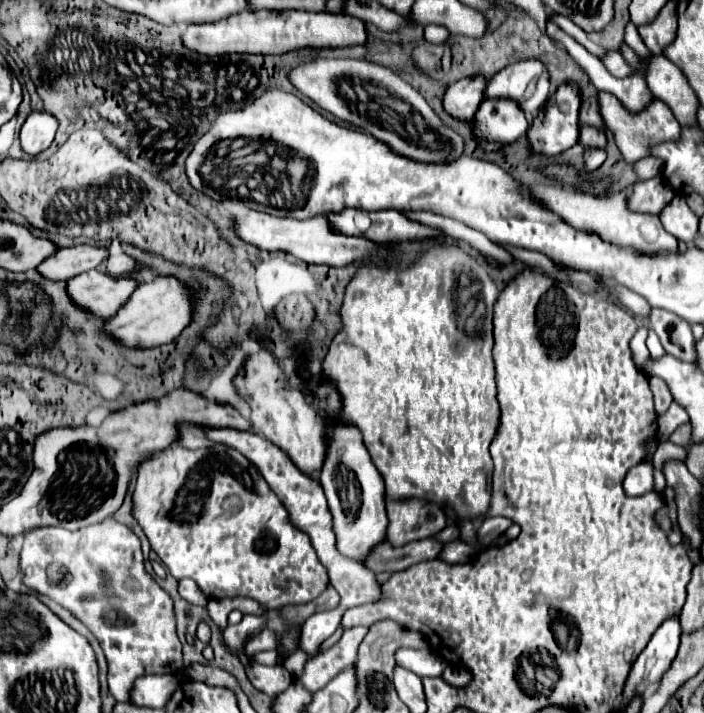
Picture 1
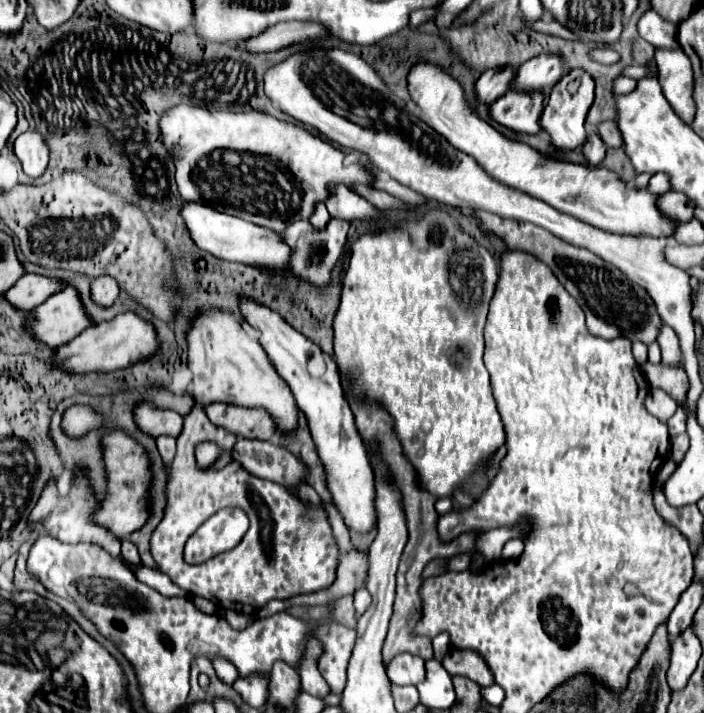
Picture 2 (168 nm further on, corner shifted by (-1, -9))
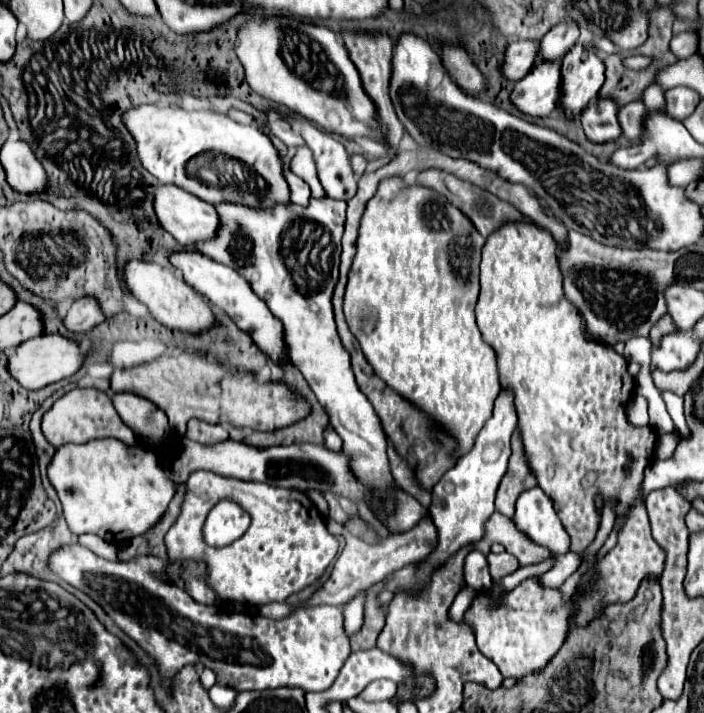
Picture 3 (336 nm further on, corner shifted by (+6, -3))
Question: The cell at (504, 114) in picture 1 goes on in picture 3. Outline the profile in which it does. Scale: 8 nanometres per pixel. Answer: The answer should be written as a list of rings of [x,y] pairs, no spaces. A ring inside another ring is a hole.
[[[537,63],[521,81],[515,83],[509,99],[529,117],[545,117],[557,109],[559,81],[561,75],[557,63]]]

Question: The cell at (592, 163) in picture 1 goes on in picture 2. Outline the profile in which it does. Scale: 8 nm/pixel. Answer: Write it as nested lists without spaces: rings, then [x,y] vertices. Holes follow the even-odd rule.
[[[590,133],[586,143],[584,143],[584,155],[586,155],[588,163],[590,165],[598,165],[604,159],[604,151],[606,151],[606,145],[600,139],[600,135],[598,133]]]

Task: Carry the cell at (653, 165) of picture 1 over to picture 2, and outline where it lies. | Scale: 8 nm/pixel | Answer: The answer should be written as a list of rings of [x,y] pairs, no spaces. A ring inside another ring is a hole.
[[[656,173],[656,175],[650,179],[648,191],[662,195],[662,193],[668,193],[670,189],[672,189],[672,185],[670,185],[670,177],[668,177],[666,173]]]

